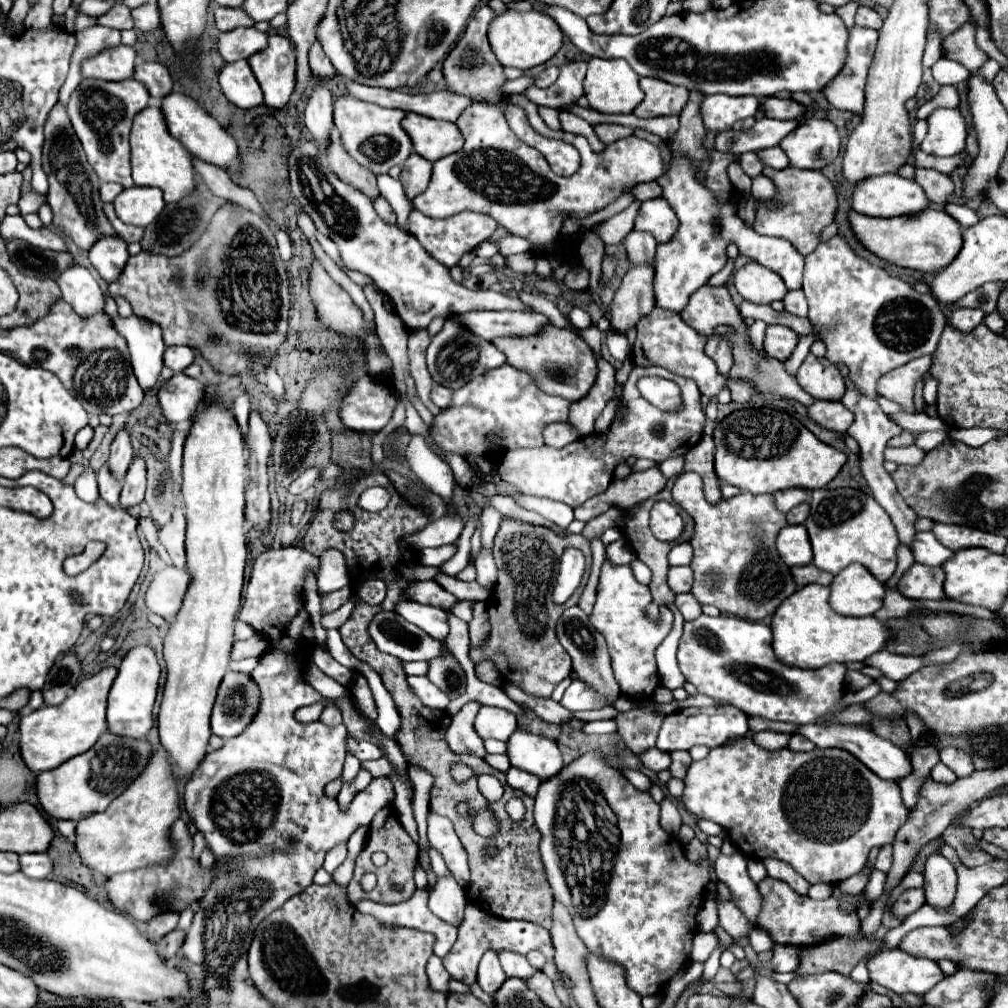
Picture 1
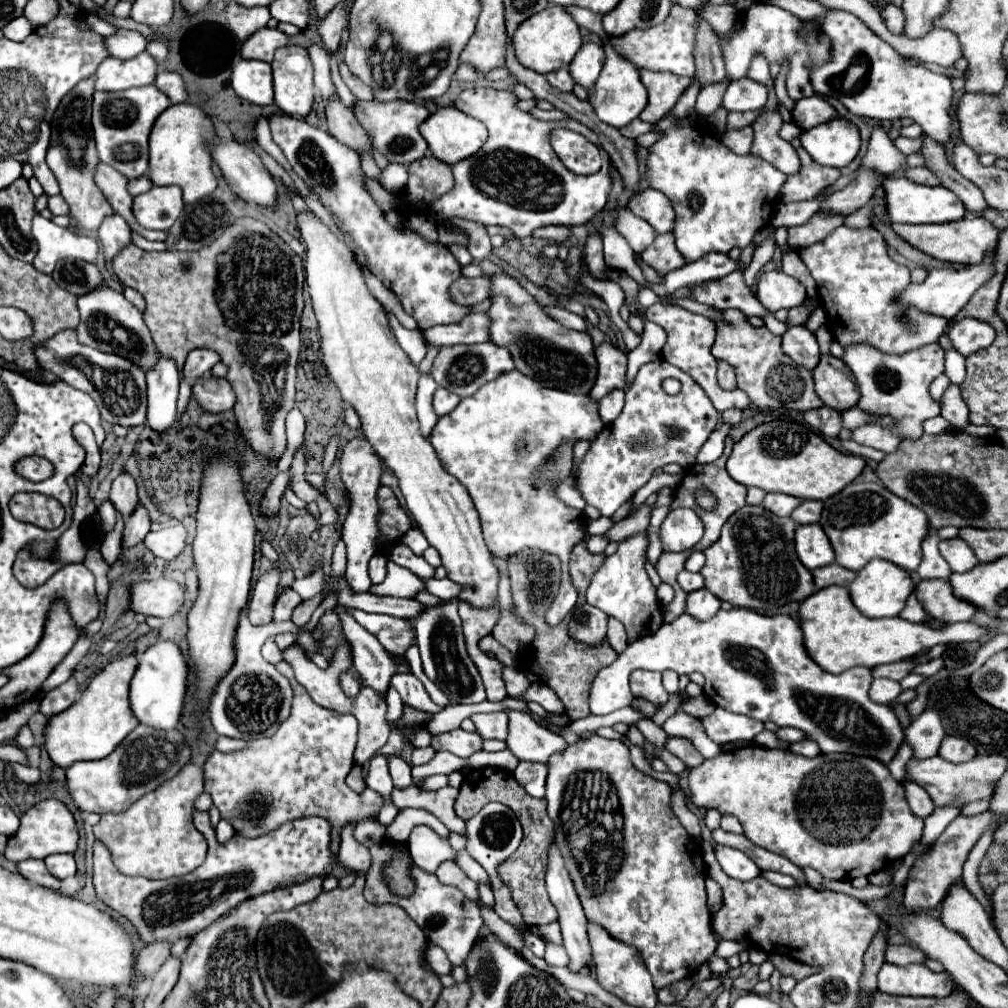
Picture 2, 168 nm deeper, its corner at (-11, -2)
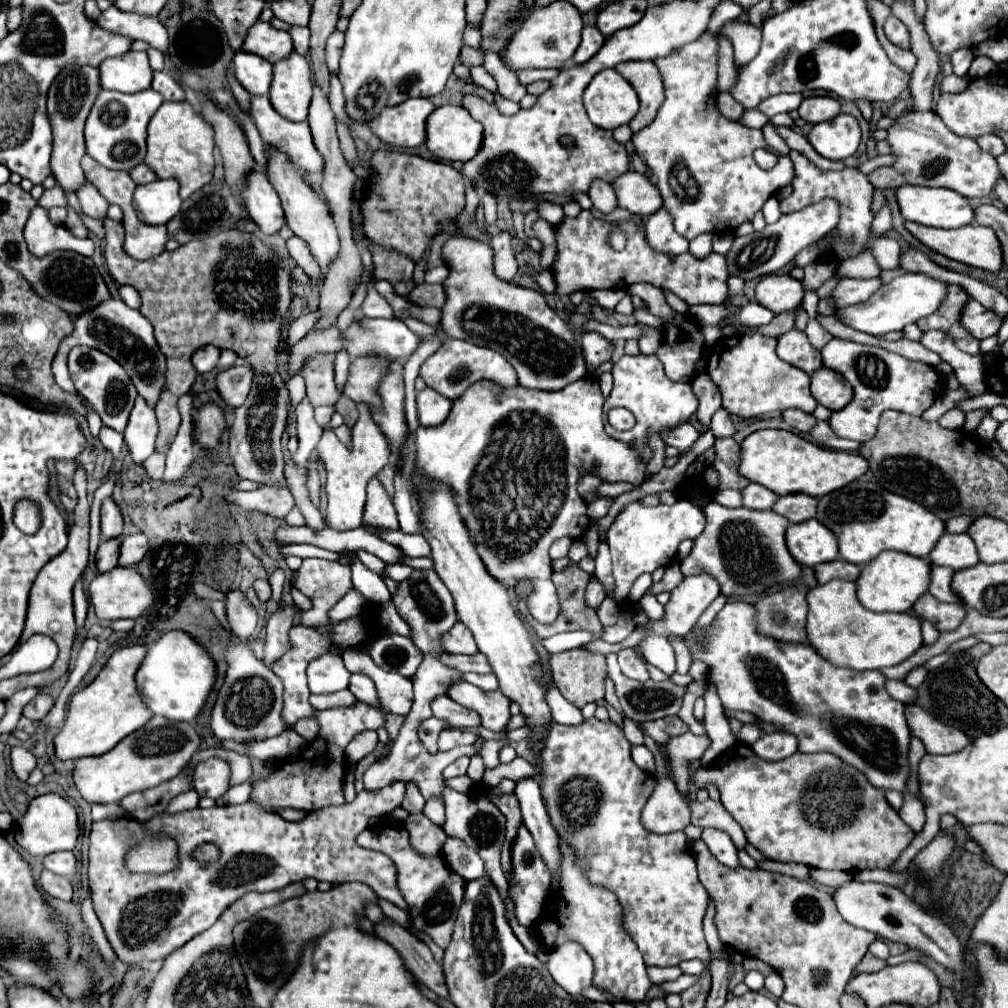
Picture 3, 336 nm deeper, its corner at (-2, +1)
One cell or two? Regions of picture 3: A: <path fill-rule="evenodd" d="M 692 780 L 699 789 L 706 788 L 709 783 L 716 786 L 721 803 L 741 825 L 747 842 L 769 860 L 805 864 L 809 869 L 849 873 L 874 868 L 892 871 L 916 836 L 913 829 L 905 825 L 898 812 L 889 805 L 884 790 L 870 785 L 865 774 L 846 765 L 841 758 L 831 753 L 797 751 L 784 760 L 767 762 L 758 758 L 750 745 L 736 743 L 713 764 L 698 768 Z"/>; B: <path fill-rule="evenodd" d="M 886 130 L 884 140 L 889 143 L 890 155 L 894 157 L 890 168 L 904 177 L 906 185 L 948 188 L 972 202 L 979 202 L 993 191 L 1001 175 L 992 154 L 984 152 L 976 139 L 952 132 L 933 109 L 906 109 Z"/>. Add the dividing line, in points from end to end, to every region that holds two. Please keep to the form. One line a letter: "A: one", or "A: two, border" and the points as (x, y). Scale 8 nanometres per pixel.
A: one
B: one

